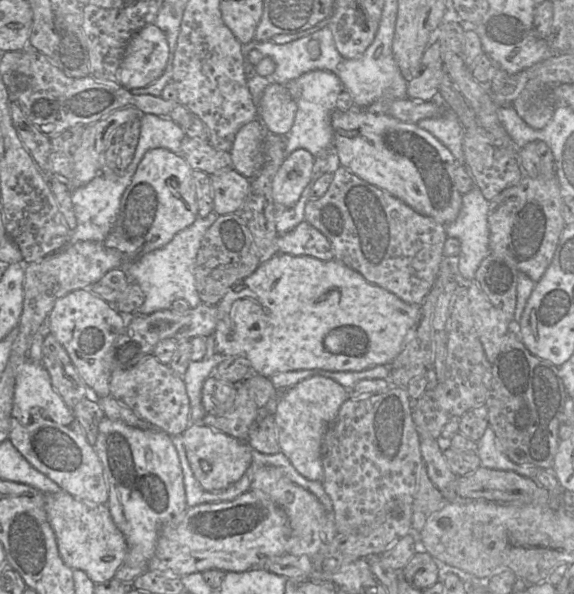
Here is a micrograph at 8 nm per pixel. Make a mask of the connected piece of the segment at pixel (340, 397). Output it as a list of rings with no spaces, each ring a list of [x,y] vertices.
[[[315,375],[290,387],[277,404],[274,420],[281,452],[308,480],[323,482],[321,443],[346,400],[348,395],[343,386],[330,378]]]

